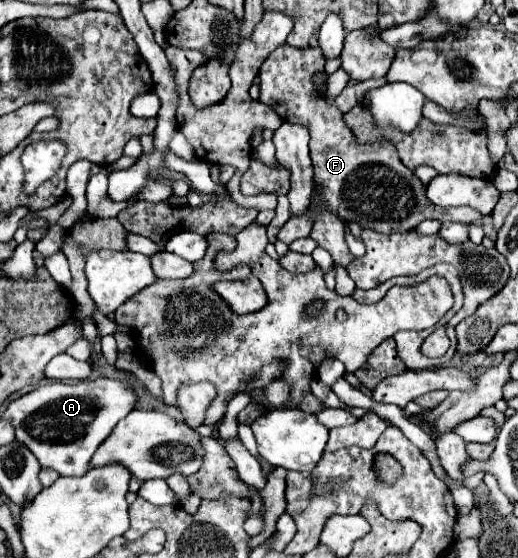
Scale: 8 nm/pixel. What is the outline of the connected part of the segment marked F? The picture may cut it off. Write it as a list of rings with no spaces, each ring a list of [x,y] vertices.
[[[288,44],[278,46],[268,58],[266,62],[260,66],[260,102],[272,106],[280,116],[284,112],[286,120],[290,122],[298,122],[298,124],[306,124],[310,128],[310,158],[312,158],[312,166],[314,166],[314,182],[316,182],[316,196],[312,198],[312,204],[306,208],[304,214],[292,214],[290,220],[282,226],[282,230],[278,232],[278,240],[292,244],[298,238],[308,238],[312,232],[312,222],[316,218],[316,212],[320,208],[328,208],[332,214],[336,214],[338,218],[342,218],[346,224],[360,224],[362,228],[370,228],[376,230],[380,234],[396,234],[396,232],[408,232],[412,228],[416,228],[420,222],[424,220],[440,220],[440,222],[468,222],[472,224],[474,220],[482,218],[482,214],[478,214],[476,210],[468,208],[468,206],[456,206],[456,208],[440,208],[432,202],[428,202],[426,196],[426,186],[422,184],[422,180],[408,170],[398,154],[396,148],[390,142],[370,142],[370,144],[362,144],[358,146],[354,142],[354,136],[350,132],[350,128],[342,122],[342,114],[336,106],[328,106],[324,102],[324,98],[318,98],[314,86],[312,86],[312,74],[324,70],[324,58],[320,54],[320,48],[294,48]]]

